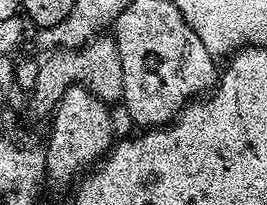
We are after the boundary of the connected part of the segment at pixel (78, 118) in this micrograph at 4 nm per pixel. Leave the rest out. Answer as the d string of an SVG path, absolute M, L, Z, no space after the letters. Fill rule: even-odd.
M78 83L67 87L51 114L53 126L49 129L49 146L44 146L43 149L45 173L50 182L65 181L68 177L80 178L86 171L92 170L113 148L115 138L111 129L109 108L89 86Z

